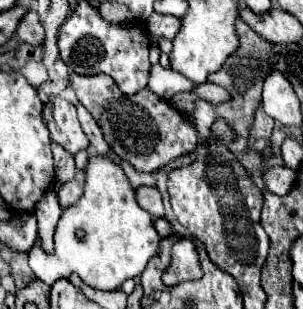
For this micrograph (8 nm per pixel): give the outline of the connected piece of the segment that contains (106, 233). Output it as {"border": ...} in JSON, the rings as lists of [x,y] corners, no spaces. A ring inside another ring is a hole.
{"border":[[[90,156],[86,166],[84,194],[74,206],[68,206],[62,212],[54,232],[54,252],[46,254],[42,246],[32,246],[28,256],[30,256],[32,272],[36,274],[36,278],[46,282],[48,286],[52,286],[60,278],[70,278],[72,274],[78,274],[88,286],[96,290],[118,290],[124,280],[136,278],[144,272],[148,260],[156,256],[158,252],[158,242],[160,242],[160,236],[154,230],[152,216],[138,206],[134,198],[134,190],[126,174],[122,172],[122,168],[114,164],[112,160],[108,160],[106,156]]]}

